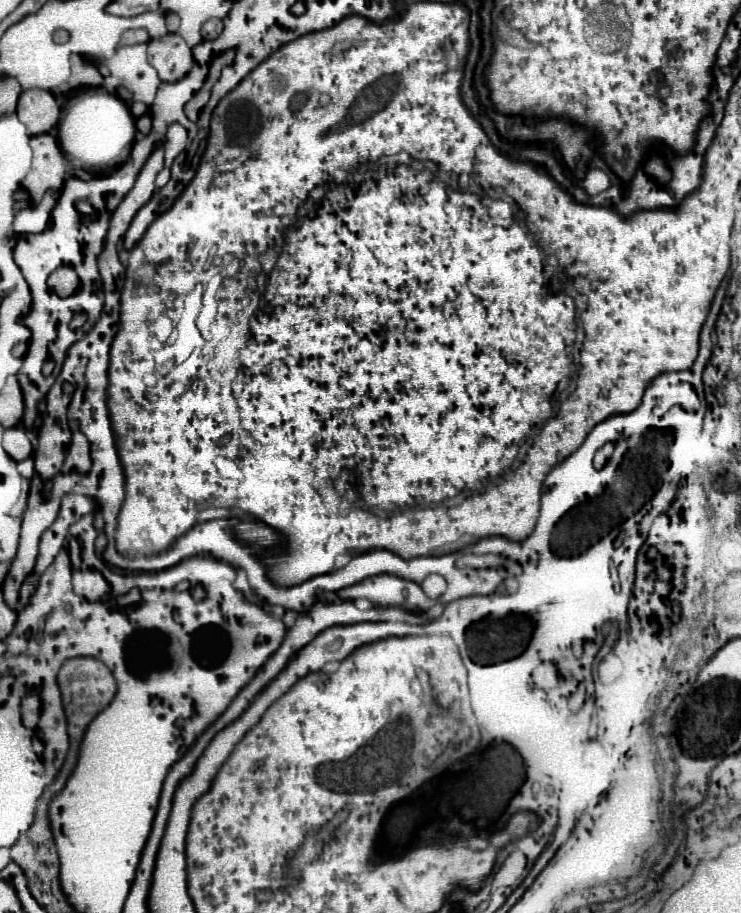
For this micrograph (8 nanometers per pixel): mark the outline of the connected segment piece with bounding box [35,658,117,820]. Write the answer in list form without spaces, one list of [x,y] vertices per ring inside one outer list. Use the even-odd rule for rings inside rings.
[[[69,658],[69,660],[65,660],[65,664],[59,670],[57,682],[59,682],[59,688],[61,688],[61,694],[63,694],[63,708],[65,708],[65,714],[67,714],[67,732],[69,732],[69,738],[71,738],[71,746],[69,746],[69,752],[67,752],[63,768],[59,770],[55,780],[45,788],[45,792],[43,792],[41,800],[39,800],[41,816],[35,816],[35,820],[45,820],[47,806],[49,806],[51,798],[65,786],[69,774],[75,768],[77,752],[79,752],[79,744],[81,744],[81,738],[85,734],[85,728],[89,726],[89,722],[101,710],[105,710],[109,706],[109,702],[113,700],[113,696],[117,692],[117,684],[115,684],[115,678],[113,678],[111,670],[101,660],[97,660],[97,658]]]

